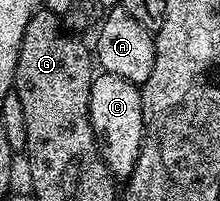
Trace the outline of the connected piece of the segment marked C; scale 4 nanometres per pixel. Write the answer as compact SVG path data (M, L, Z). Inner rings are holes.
M99 72L90 88L90 122L102 158L115 178L125 179L134 170L142 146L142 90L120 75Z

